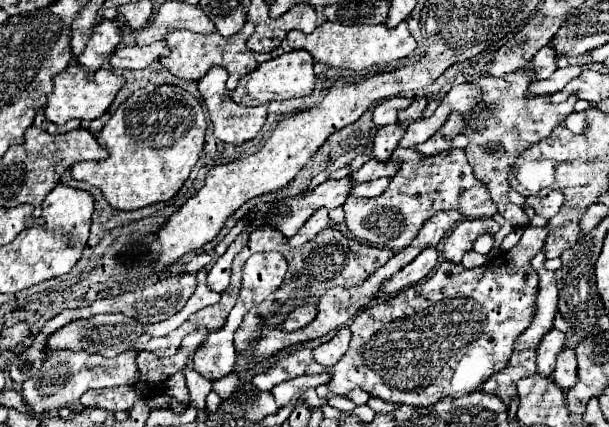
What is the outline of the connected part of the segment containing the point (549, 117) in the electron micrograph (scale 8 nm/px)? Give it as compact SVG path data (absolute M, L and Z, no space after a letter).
M520 69L520 71L512 71L506 73L502 77L494 77L494 75L482 75L480 83L476 87L472 87L470 81L464 81L456 87L452 87L444 99L440 101L438 109L424 121L412 123L408 127L408 131L402 135L398 147L416 147L418 143L430 139L446 121L448 115L458 113L464 119L464 135L468 137L468 147L466 157L468 163L474 169L474 175L478 181L482 181L486 185L486 189L492 195L492 201L498 207L498 213L508 219L514 227L518 225L526 225L526 213L522 207L512 205L508 201L508 171L512 167L512 163L516 161L516 157L532 143L548 137L552 133L554 127L558 127L566 115L570 115L574 111L576 105L576 95L570 95L564 103L550 103L550 95L532 95L528 89L530 85L536 81L534 79L536 73L534 69Z

